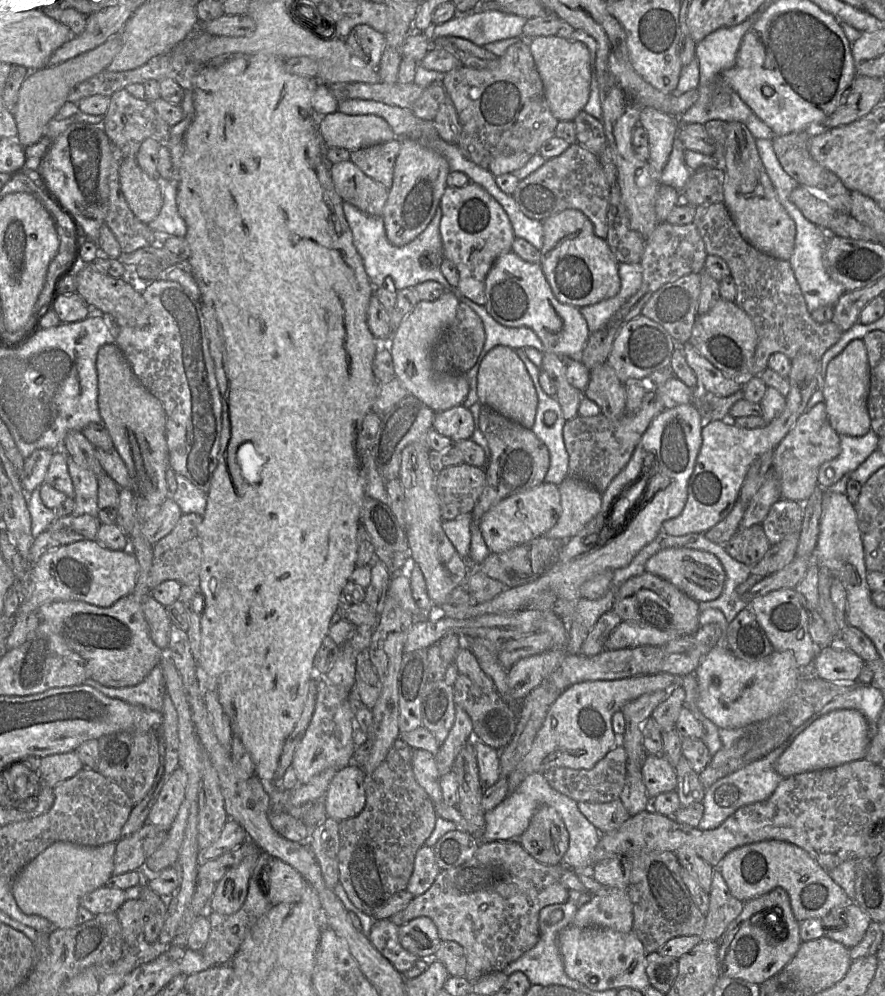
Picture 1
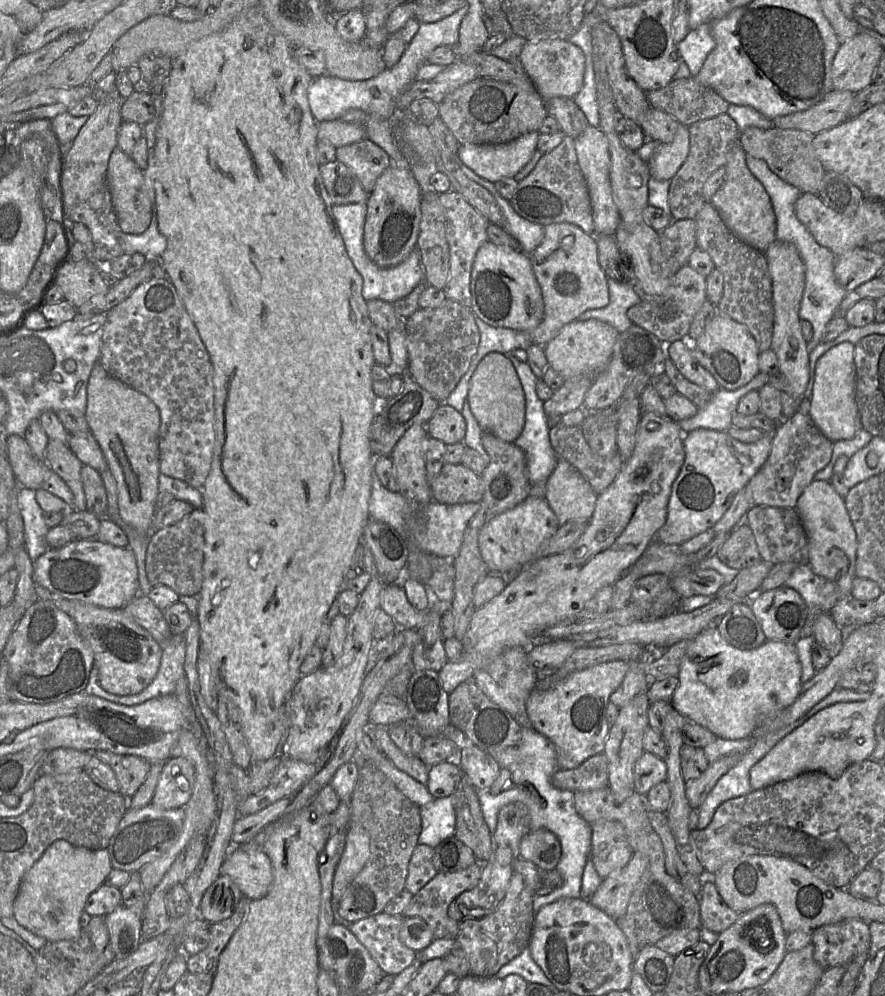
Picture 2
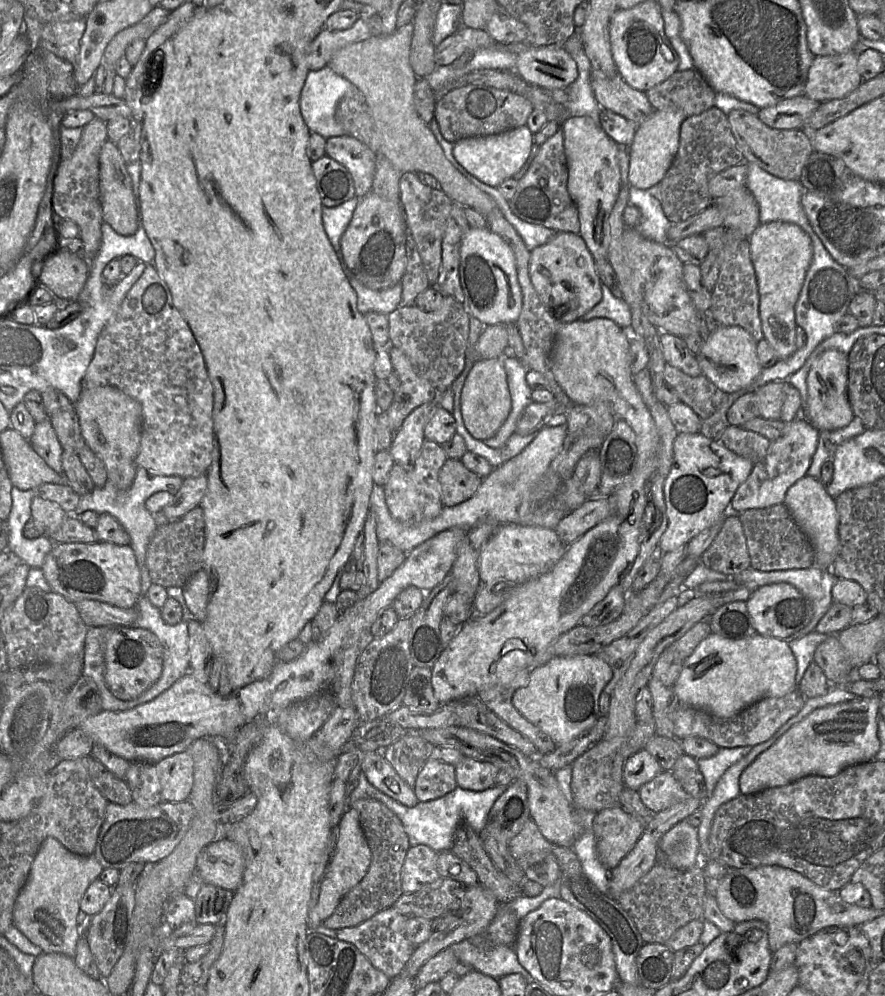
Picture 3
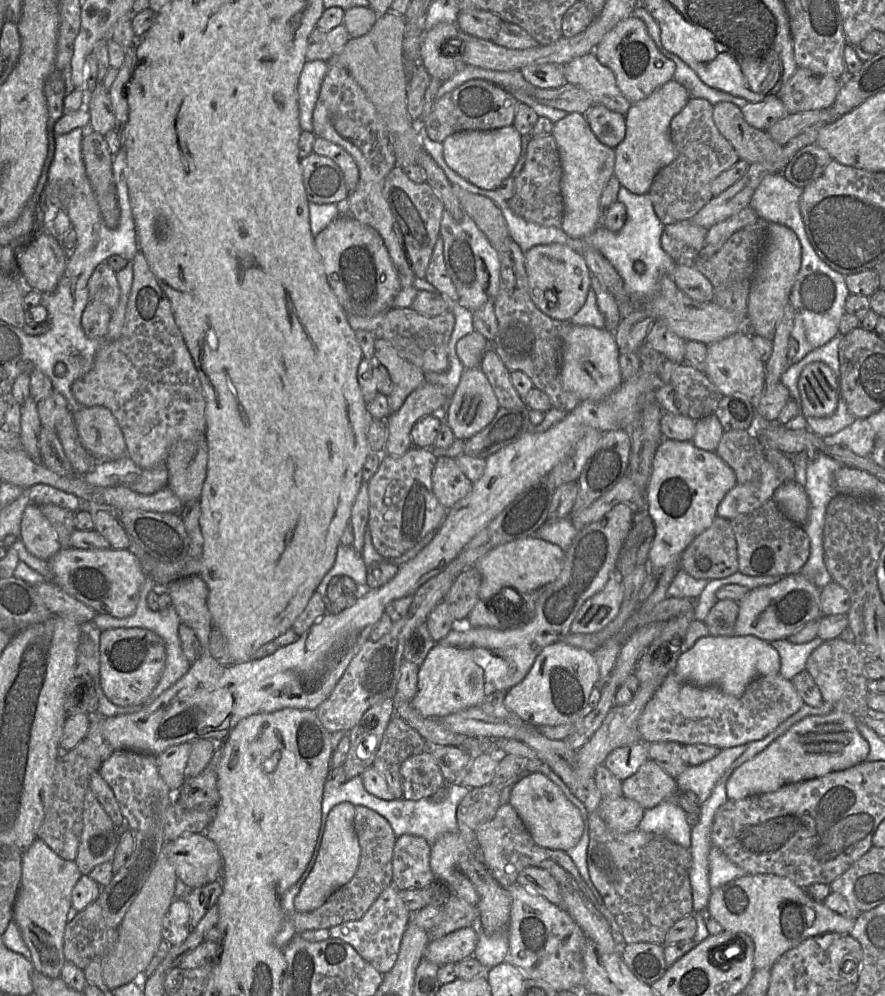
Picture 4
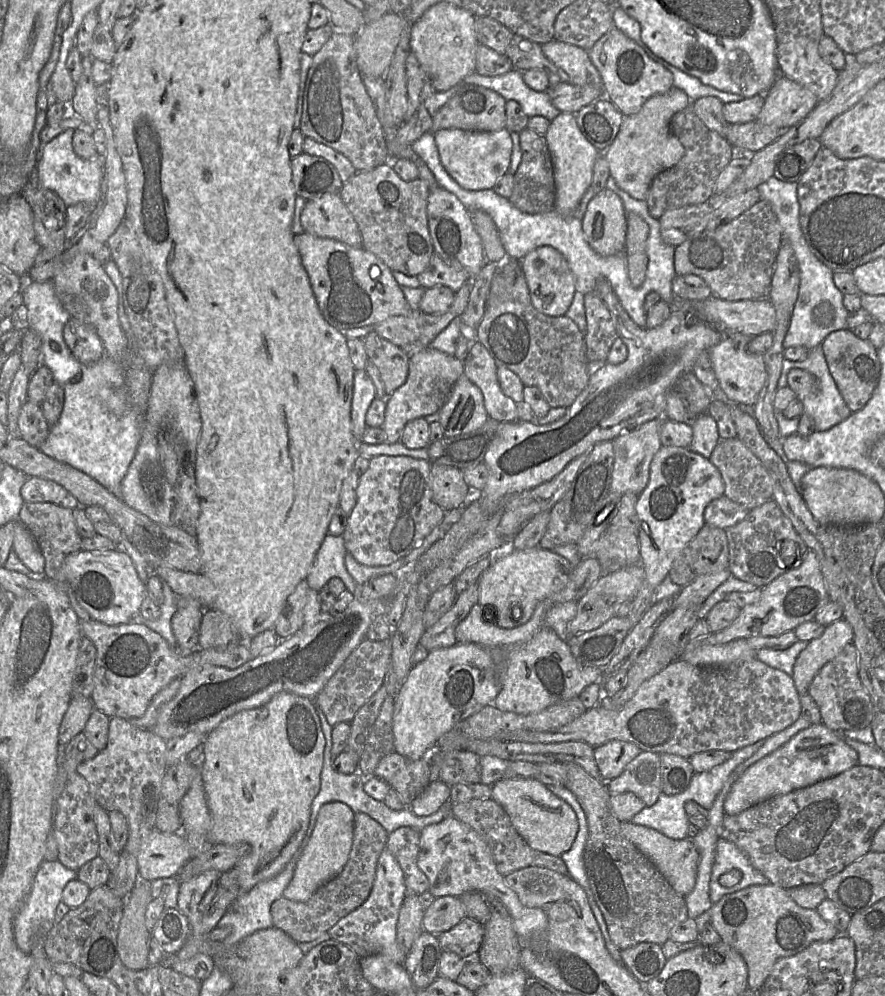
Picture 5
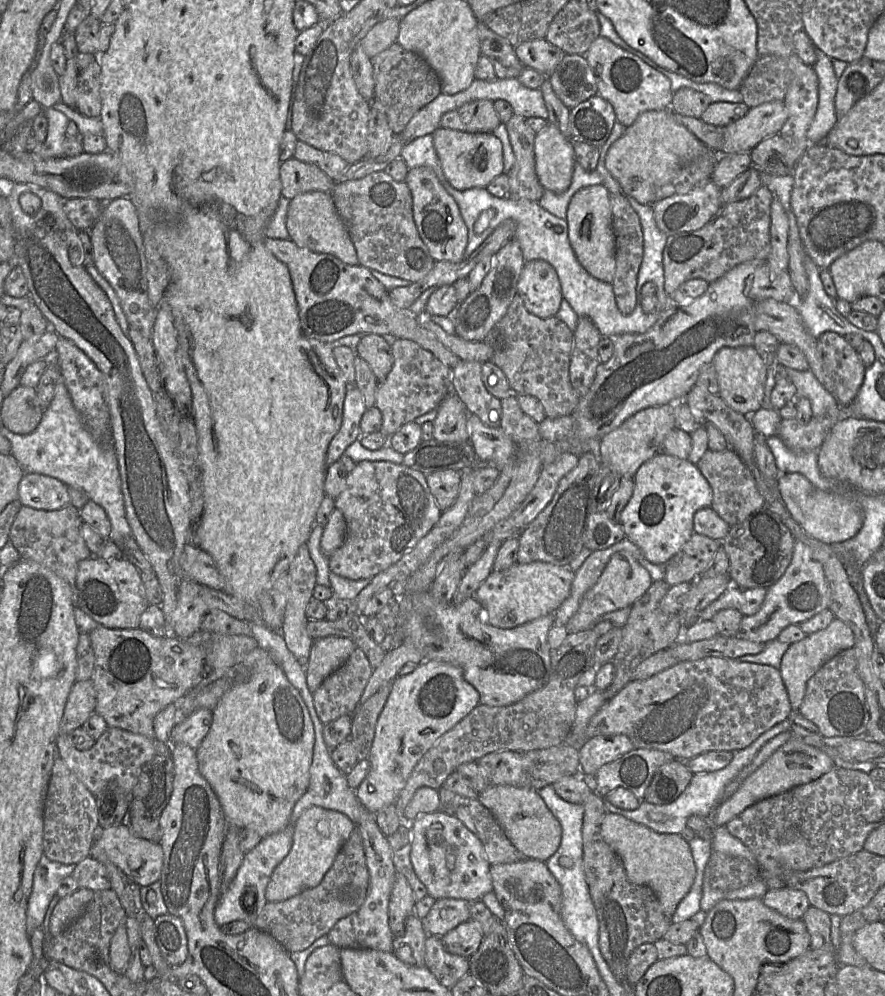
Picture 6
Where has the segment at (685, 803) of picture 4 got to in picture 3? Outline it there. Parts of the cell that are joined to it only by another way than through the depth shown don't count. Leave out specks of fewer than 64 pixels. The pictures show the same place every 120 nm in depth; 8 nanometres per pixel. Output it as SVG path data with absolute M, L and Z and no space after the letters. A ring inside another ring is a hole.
M670 771L660 772L637 792L643 804L654 814L690 797Z

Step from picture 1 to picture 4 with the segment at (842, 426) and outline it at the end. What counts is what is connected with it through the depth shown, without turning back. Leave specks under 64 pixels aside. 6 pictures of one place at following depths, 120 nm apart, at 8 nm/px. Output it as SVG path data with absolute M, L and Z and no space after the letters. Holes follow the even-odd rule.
M816 361L806 366L800 374L798 388L805 417L828 417L835 412L840 398L840 384L825 363Z

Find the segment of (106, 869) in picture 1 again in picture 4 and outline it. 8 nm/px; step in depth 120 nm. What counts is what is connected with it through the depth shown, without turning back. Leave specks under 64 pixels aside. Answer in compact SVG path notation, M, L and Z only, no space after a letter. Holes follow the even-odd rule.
M36 839L23 853L22 878L13 908L13 920L16 922L22 938L31 952L30 960L34 970L50 978L59 977L66 964L63 952L63 938L65 927L68 923L67 914L72 907L72 890L81 876L82 873L74 860L64 860L42 839Z

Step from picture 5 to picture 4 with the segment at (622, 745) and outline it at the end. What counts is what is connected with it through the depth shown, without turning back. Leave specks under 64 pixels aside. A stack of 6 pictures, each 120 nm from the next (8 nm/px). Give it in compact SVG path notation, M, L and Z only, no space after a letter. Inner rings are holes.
M640 742L614 749L606 757L603 765L619 780L623 781L637 772L649 759L647 746Z

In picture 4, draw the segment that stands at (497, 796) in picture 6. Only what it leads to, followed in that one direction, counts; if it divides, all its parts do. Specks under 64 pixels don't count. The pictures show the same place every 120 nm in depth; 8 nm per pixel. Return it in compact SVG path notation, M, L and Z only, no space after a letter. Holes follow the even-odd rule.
M543 772L530 773L513 786L509 804L518 813L535 843L543 848L567 851L577 845L583 832L580 811Z

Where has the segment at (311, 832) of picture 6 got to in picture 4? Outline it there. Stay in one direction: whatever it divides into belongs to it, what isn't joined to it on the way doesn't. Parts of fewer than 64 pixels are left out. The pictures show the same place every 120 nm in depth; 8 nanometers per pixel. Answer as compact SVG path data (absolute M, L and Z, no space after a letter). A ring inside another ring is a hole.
M349 802L335 805L327 815L312 859L302 877L302 885L294 900L298 912L311 912L322 906L340 887L355 875L360 861L360 845L354 828L355 806Z

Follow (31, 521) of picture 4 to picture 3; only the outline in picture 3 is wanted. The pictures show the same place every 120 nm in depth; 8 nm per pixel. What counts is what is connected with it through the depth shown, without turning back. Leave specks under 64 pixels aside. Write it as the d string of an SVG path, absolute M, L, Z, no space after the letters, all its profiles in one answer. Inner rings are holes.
M39 495L32 501L31 519L37 529L50 539L58 532L68 516L56 502L44 499Z

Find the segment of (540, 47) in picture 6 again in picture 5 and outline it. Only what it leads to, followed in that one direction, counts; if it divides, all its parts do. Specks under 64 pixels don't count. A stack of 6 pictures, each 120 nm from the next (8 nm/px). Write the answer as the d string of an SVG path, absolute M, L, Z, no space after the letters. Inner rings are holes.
M555 39L541 47L544 55L557 68L561 82L592 86L603 91L601 75L591 62L588 51Z

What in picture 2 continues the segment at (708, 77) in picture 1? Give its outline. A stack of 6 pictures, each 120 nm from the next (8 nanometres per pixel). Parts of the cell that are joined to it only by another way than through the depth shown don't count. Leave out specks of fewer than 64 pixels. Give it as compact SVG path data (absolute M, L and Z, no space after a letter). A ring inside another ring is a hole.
M702 24L697 28L691 28L687 36L677 44L681 61L687 64L693 77L697 76L707 56L715 47L710 25Z

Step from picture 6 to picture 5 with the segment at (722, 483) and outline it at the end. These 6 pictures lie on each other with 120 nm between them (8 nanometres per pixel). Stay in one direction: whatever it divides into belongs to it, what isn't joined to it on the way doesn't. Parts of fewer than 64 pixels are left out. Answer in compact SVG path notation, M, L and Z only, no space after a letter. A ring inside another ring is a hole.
M737 437L721 439L708 458L720 471L724 481L724 495L749 510L773 499L772 481L762 462Z

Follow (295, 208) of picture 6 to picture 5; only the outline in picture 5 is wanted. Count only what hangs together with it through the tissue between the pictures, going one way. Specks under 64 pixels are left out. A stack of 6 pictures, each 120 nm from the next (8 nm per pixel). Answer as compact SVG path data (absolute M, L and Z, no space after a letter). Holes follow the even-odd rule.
M325 194L307 200L300 221L308 234L362 248L358 225L339 194Z

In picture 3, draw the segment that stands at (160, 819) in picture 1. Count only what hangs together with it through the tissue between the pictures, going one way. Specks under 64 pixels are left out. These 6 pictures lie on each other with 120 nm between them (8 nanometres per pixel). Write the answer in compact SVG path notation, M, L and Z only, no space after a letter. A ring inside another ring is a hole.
M188 751L168 756L155 763L161 785L162 802L189 799L194 783L194 762Z

